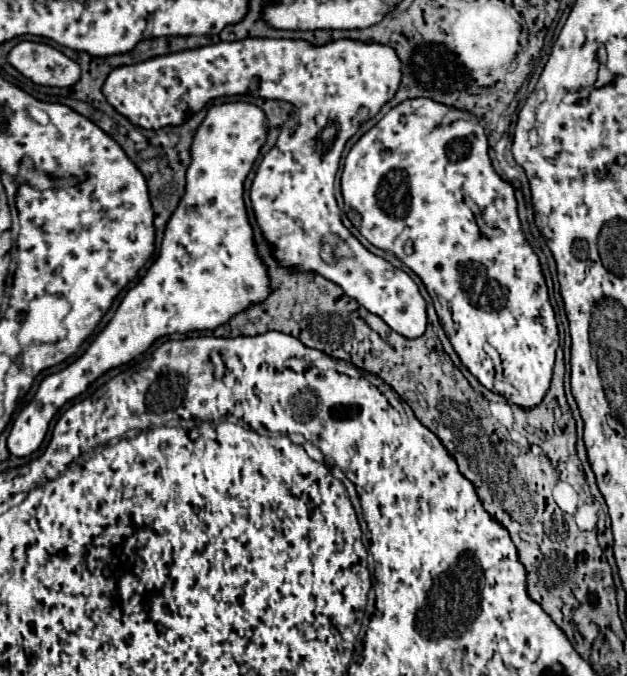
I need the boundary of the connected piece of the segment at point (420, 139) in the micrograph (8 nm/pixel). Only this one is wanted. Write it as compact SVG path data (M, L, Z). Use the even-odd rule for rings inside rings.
M414 98L414 100L404 100L398 106L394 106L380 122L376 122L348 152L346 160L344 160L344 170L342 170L342 196L344 196L344 206L346 206L346 216L350 218L350 222L360 230L360 234L376 248L382 250L390 250L394 252L414 274L420 276L420 280L424 282L436 312L440 314L442 310L442 302L448 306L450 310L450 318L452 318L452 330L448 332L448 338L456 350L456 354L460 356L462 364L478 378L478 382L494 392L500 392L508 398L508 402L518 404L522 408L534 408L542 402L548 386L550 386L550 378L552 378L552 366L554 366L554 354L558 348L558 328L556 328L556 318L554 318L554 310L550 306L548 300L548 288L542 276L542 268L538 262L538 256L534 254L534 250L530 248L530 244L526 242L522 228L520 228L520 220L518 220L518 212L516 212L516 198L514 198L514 190L508 182L504 182L492 168L490 164L490 156L488 156L488 140L484 134L482 124L478 122L478 118L466 110L458 110L452 106L444 106L440 102L434 102L432 98ZM468 198L472 202L476 202L476 206L482 210L482 216L486 220L486 224L492 228L492 236L486 236L480 226L478 220L474 216L474 212L470 210L470 206L466 204Z

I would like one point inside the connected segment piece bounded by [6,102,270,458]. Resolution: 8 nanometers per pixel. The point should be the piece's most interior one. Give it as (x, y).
(208, 269)

